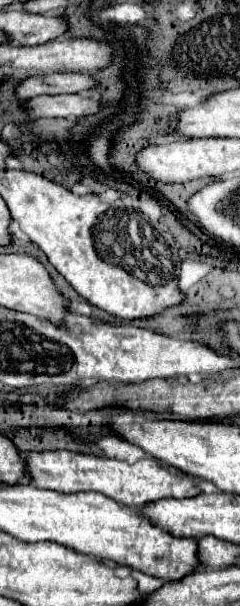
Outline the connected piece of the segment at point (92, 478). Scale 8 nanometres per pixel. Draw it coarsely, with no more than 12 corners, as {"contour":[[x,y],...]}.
{"contour":[[72,451],[24,453],[32,483],[140,509],[196,497],[190,475]]}

